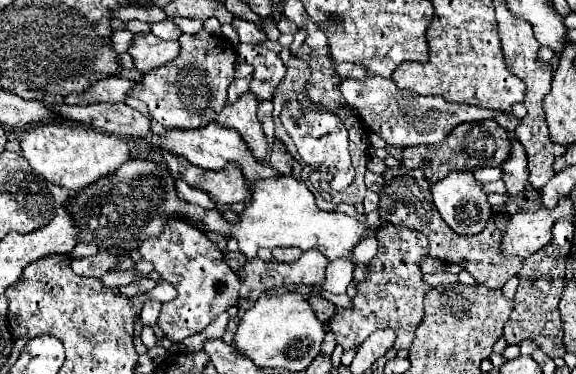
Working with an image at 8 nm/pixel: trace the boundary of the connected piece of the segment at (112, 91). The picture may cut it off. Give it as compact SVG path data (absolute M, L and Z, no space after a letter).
M107 77L107 81L99 81L91 93L83 93L83 97L65 97L67 105L89 105L89 103L103 103L103 101L125 101L127 91L135 85L135 81L123 77Z

